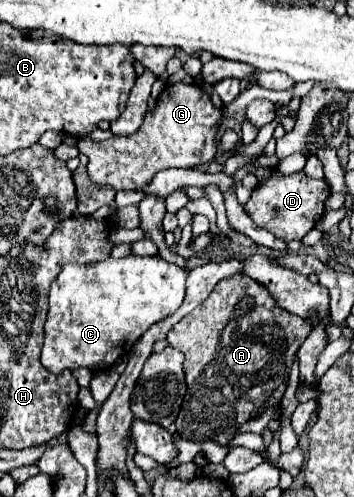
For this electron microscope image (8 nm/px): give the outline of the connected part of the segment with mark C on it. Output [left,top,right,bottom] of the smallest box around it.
[40,255,186,375]

